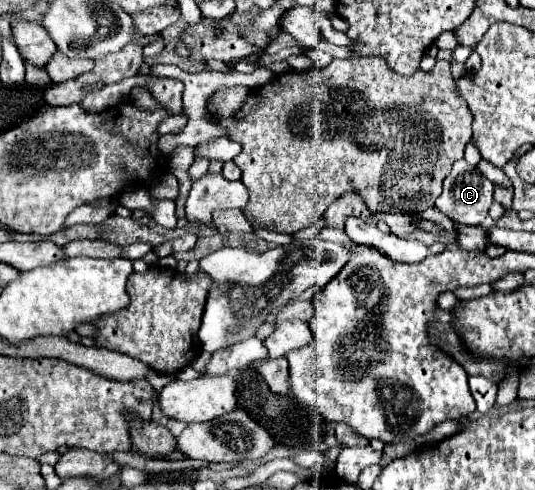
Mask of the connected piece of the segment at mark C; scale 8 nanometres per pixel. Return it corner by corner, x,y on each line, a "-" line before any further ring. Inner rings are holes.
464,159
452,165
444,181
444,191
436,199
436,207
452,221
464,225
480,225
494,201
494,185

